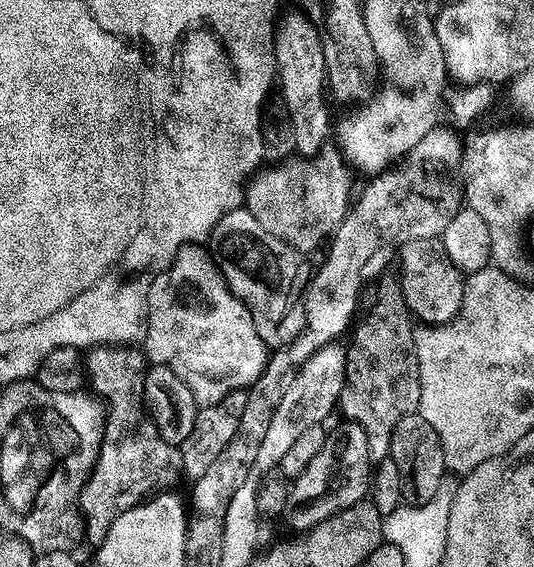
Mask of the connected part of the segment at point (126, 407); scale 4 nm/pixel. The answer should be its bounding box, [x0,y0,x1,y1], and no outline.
[79,346,184,545]

